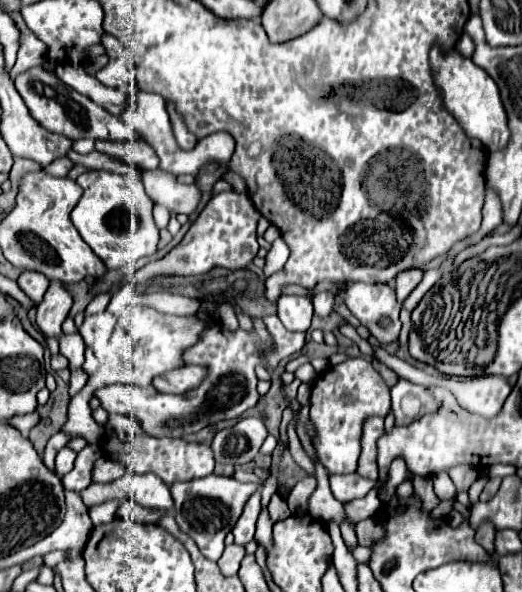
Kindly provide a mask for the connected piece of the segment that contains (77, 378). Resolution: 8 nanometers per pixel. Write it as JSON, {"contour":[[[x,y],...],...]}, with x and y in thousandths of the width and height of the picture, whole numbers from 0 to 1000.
{"contour":[[[146,623],[142,630],[138,630],[138,640],[134,640],[134,654],[130,654],[130,664],[134,664],[134,671],[142,671],[157,654],[165,650],[165,630],[157,627],[157,623]]]}

